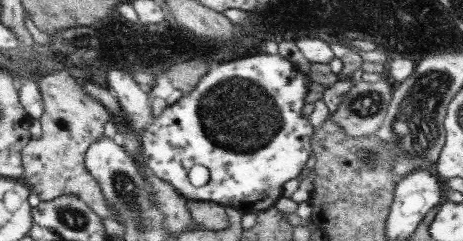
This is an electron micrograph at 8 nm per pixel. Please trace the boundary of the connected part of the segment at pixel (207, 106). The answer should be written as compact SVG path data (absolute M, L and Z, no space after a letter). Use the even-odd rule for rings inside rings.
M279 52L277 55L268 55L265 53L263 55L249 56L215 66L209 69L207 75L201 77L201 81L197 84L197 87L189 95L181 97L176 103L166 106L161 115L156 117L153 123L145 129L143 135L140 136L142 146L144 147L141 161L144 165L149 166L159 178L171 182L177 188L177 192L181 192L183 196L187 196L191 201L217 202L217 204L223 204L226 207L233 206L245 213L257 213L258 211L263 211L263 209L269 209L269 207L275 206L279 198L282 197L283 185L287 181L291 181L291 179L299 180L302 177L301 173L303 173L305 163L309 161L309 156L314 154L312 142L315 130L313 130L309 116L303 115L305 96L307 95L307 91L309 91L310 84L308 71L302 67L297 67L293 61L281 56ZM193 165L203 165L210 172L210 178L204 186L195 187L195 185L189 183L189 171L193 169Z

